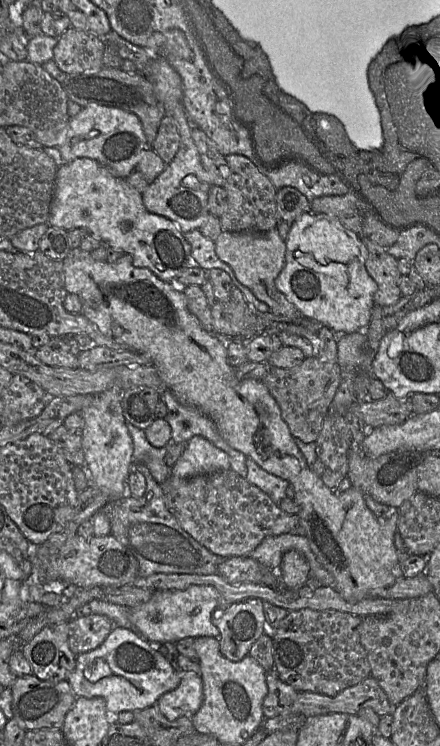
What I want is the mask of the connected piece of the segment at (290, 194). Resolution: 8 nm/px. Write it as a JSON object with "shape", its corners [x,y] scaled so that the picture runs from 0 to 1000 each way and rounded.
{"shape":[[[657,249],[630,255],[627,307],[645,322],[666,299],[698,283],[705,283],[705,267],[680,255]]]}

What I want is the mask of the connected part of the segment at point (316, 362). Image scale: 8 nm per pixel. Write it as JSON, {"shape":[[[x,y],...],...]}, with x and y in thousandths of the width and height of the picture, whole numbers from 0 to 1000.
{"shape":[[[695,479],[689,485],[661,493],[620,492],[595,512],[611,521],[639,548],[645,564],[673,590],[693,594],[718,592],[732,574],[739,558],[750,552],[755,538],[775,512],[775,493],[770,488],[734,484],[725,479]]]}

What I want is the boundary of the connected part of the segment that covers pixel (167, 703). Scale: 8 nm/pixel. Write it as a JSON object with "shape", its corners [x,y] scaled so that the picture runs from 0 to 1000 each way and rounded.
{"shape":[[[425,899],[414,902],[402,922],[370,930],[355,941],[364,954],[384,965],[434,961],[461,941],[459,912],[452,903]]]}

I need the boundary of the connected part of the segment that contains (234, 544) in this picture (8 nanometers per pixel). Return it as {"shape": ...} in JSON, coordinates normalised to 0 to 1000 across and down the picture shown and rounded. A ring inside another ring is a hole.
{"shape":[[[527,629],[430,641],[389,637],[368,654],[409,705],[505,748],[564,745],[609,720],[664,714],[680,704],[675,689],[643,685],[602,660]]]}

